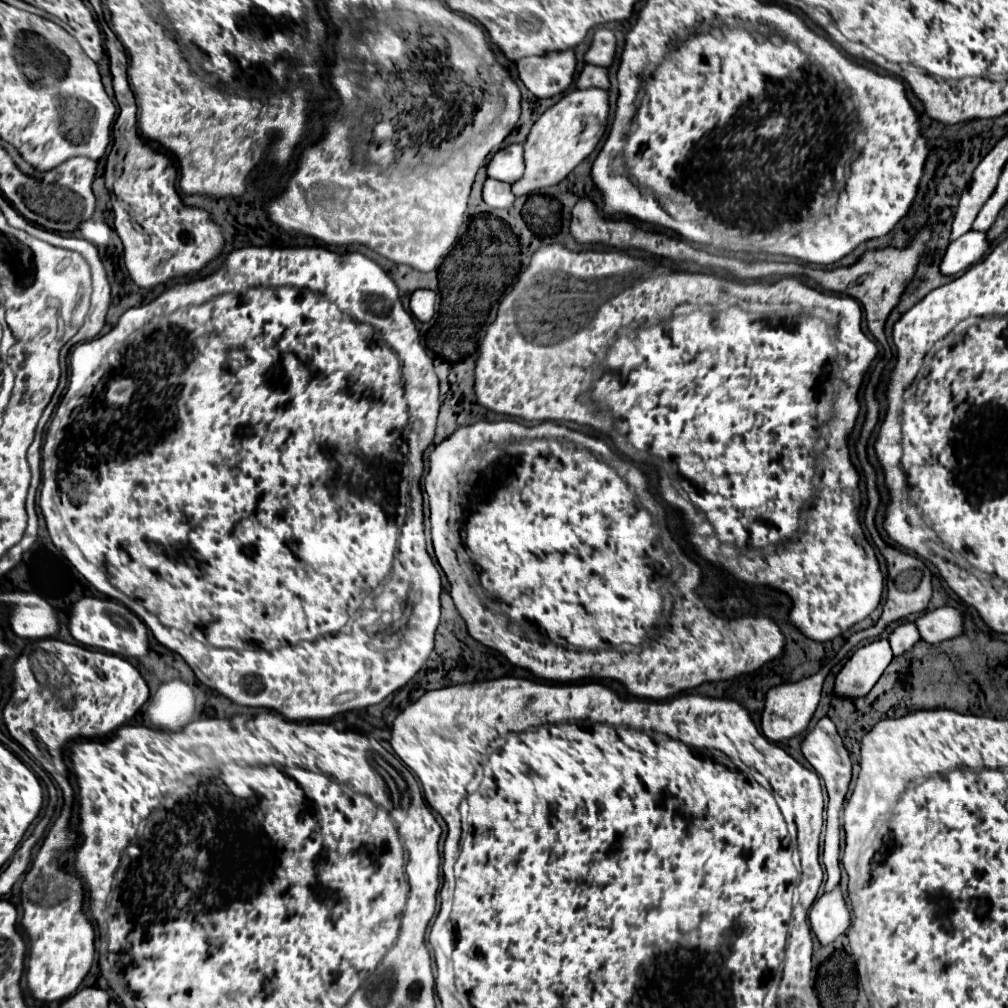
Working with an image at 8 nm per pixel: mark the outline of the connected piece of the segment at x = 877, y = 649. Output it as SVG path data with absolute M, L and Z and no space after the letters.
M876 640L858 648L836 676L836 694L842 698L864 696L878 682L892 658L888 640Z

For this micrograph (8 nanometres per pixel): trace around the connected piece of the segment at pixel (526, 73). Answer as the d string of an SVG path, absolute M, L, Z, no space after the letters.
M554 52L552 56L520 58L518 74L524 86L538 98L552 98L564 92L576 68L574 52Z

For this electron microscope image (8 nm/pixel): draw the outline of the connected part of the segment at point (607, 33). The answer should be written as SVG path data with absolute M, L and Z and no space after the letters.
M598 28L592 38L592 46L586 52L586 62L596 64L596 66L610 66L614 60L614 50L616 50L616 38L610 28Z

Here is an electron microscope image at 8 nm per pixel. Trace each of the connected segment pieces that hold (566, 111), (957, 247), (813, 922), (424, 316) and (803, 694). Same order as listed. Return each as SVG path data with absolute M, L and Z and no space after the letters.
M576 88L562 96L552 108L548 108L532 126L526 144L524 144L524 176L512 184L512 192L516 196L534 194L540 188L554 186L562 182L600 142L604 136L604 128L608 124L608 92L600 88Z
M976 230L966 232L958 240L950 242L940 264L942 274L950 276L950 274L968 270L970 266L980 262L980 258L988 252L988 248L990 248L990 242L988 242L986 232L976 232Z
M840 884L832 890L832 892L826 892L822 894L810 908L810 926L812 926L812 932L816 934L816 938L820 940L820 944L830 944L834 938L838 938L840 934L844 934L850 924L852 924L852 914L850 914L850 908L846 904L846 896L844 892L840 890Z
M416 290L410 298L410 310L420 322L430 322L434 316L434 306L436 306L438 294L434 290Z
M822 668L820 672L816 672L814 676L810 678L804 678L800 682L794 682L794 684L780 684L780 686L774 686L768 690L768 694L765 695L764 712L762 712L762 732L768 740L772 742L782 742L782 740L788 740L792 736L798 736L802 734L808 724L810 724L810 718L820 702L820 694L822 694L822 684L824 684L824 678L828 676L830 668Z

